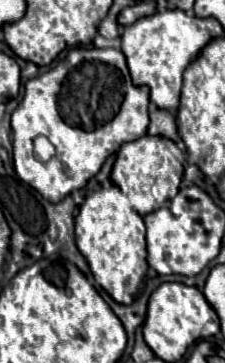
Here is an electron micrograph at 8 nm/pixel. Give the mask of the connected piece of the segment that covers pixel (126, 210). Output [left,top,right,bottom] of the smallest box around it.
[75,186,147,304]

